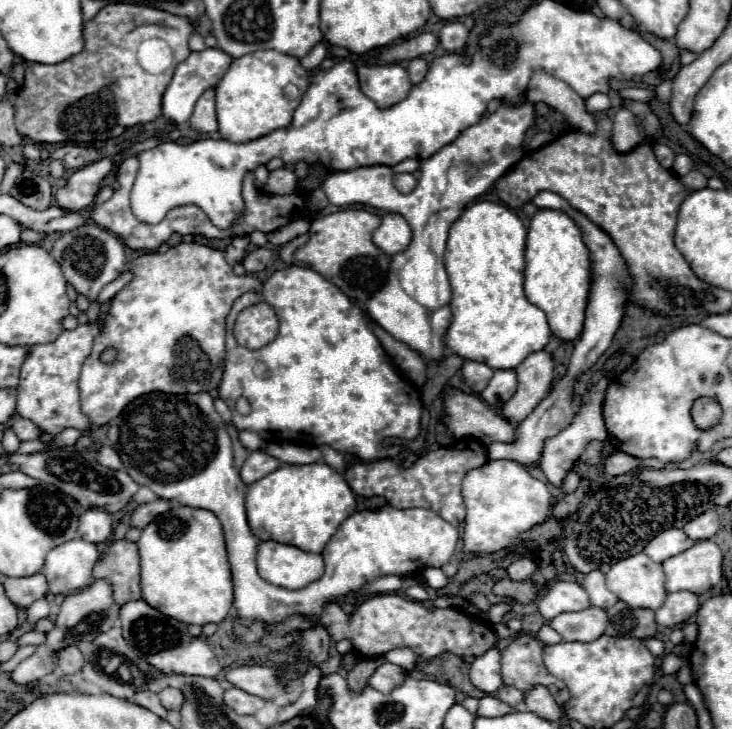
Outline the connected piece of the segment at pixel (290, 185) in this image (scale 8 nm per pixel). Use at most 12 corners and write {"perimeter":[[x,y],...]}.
{"perimeter":[[290,167],[270,173],[264,191],[272,195],[296,191]]}

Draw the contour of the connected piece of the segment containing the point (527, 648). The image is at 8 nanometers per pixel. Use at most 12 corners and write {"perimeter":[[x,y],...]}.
{"perimeter":[[524,633],[502,651],[502,681],[520,691],[550,689],[564,705],[566,685],[550,677],[544,643]]}

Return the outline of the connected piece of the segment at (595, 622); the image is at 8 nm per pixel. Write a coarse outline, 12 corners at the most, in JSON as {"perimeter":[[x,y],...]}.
{"perimeter":[[588,607],[550,621],[564,641],[594,641],[606,611]]}

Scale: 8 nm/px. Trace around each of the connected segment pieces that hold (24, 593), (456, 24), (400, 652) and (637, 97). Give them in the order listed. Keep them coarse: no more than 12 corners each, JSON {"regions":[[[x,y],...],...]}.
{"regions":[[[42,573],[6,577],[4,589],[12,603],[28,607],[46,595]],[[460,21],[440,29],[440,47],[448,53],[466,45],[468,29]],[[396,649],[384,655],[388,663],[412,671],[416,657],[410,649]],[[626,88],[618,93],[623,99],[649,102],[655,97],[649,88]]]}

